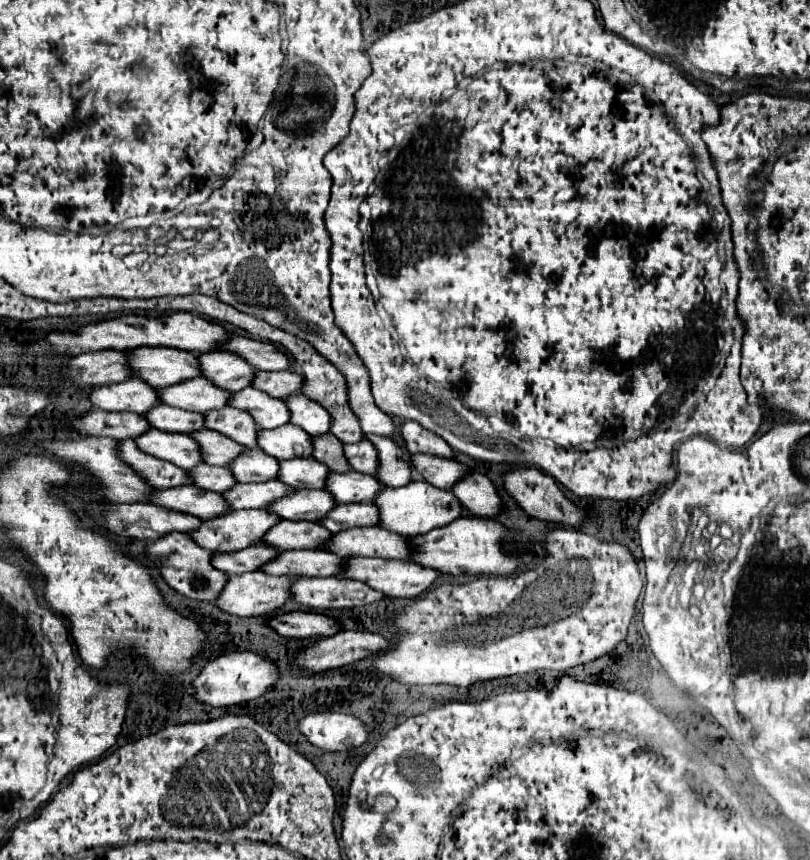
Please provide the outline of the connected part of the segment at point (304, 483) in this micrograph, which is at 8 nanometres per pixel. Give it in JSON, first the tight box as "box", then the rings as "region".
{"box":[277,457,327,489],"region":[[[295,457],[287,461],[279,461],[277,479],[293,489],[323,489],[327,477],[327,467],[317,463],[315,459]]]}

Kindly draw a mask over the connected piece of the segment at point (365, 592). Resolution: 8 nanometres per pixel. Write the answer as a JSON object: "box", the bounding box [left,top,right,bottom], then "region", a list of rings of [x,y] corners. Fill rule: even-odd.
{"box":[291,577,385,609],"region":[[[299,577],[291,583],[291,597],[295,603],[313,609],[343,609],[385,599],[379,591],[373,591],[361,581],[335,579],[335,577],[327,579]]]}

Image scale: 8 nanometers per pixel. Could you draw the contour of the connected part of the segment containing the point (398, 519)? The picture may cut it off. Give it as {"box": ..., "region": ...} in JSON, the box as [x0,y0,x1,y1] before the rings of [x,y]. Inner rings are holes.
{"box":[373,481,463,537],"region":[[[411,481],[409,485],[403,485],[397,489],[383,489],[383,491],[379,491],[379,497],[373,499],[373,503],[379,507],[377,527],[403,535],[403,537],[415,537],[415,535],[423,535],[435,527],[445,527],[447,523],[459,519],[461,511],[463,511],[461,503],[455,499],[455,495],[451,491],[433,487],[425,481]]]}

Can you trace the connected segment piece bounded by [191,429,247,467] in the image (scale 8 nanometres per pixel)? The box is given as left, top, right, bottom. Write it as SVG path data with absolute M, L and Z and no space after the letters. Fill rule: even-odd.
M209 429L195 431L195 433L191 433L191 437L199 443L199 447L203 451L203 463L207 463L207 465L227 467L235 459L235 455L241 455L243 451L247 451L239 443L225 439L223 435L209 431Z

